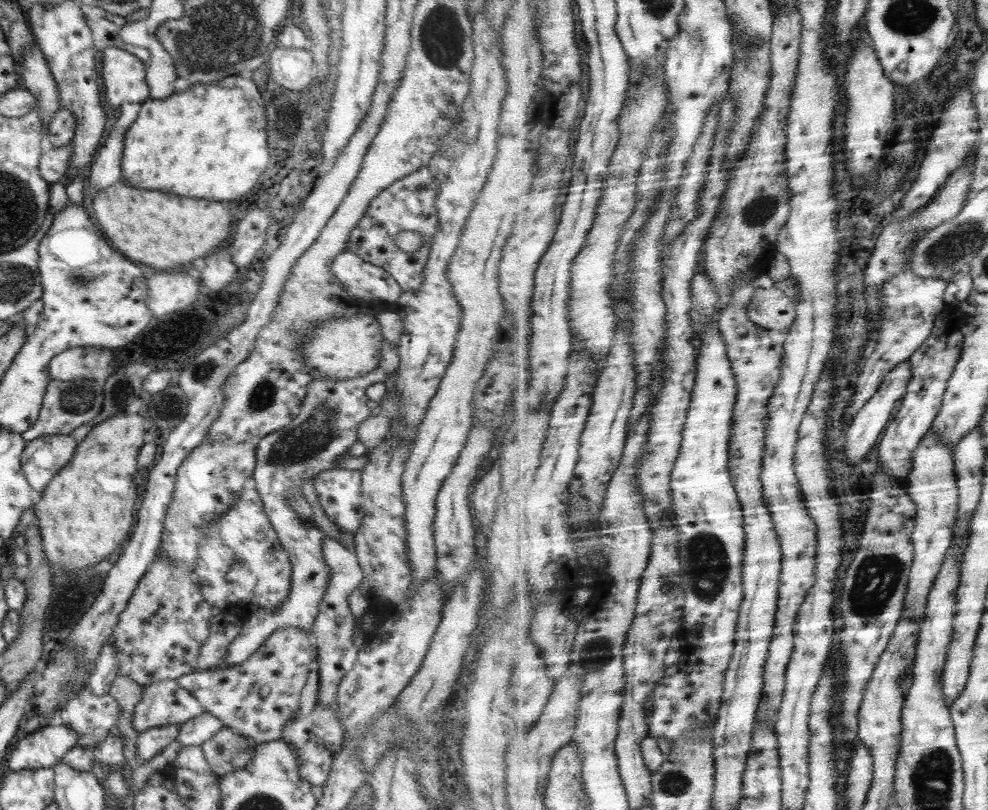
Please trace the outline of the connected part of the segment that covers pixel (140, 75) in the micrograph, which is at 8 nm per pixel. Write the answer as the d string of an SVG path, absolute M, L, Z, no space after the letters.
M110 46L102 50L102 80L104 96L112 108L123 102L143 103L150 98L146 84L147 64L127 52L121 46Z

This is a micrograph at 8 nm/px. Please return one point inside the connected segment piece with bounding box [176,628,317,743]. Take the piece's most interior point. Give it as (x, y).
(258, 697)

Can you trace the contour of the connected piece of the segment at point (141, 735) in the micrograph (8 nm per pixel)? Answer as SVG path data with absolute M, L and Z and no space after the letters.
M180 724L156 726L138 733L136 737L137 760L144 764L160 754L168 744L174 742L180 731Z

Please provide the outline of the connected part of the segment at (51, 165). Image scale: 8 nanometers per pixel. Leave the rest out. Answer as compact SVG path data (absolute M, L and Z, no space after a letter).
M47 134L41 142L41 155L39 160L39 171L42 179L52 184L64 181L68 170L68 161L72 153L72 142L66 146L55 147L47 140Z

